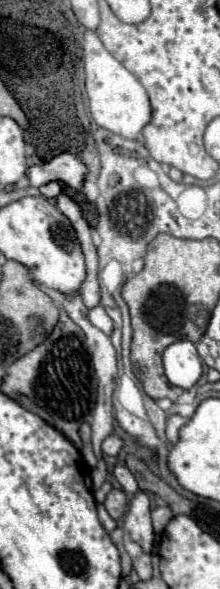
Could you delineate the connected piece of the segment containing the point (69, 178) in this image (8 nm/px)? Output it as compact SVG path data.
M62 153L42 165L28 167L26 181L32 187L42 187L52 181L62 181L72 189L80 189L86 175L86 167L80 163L80 159L72 153Z

